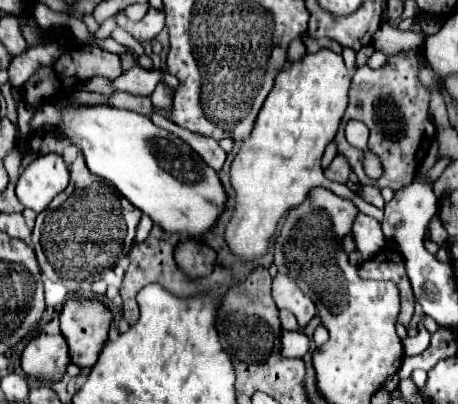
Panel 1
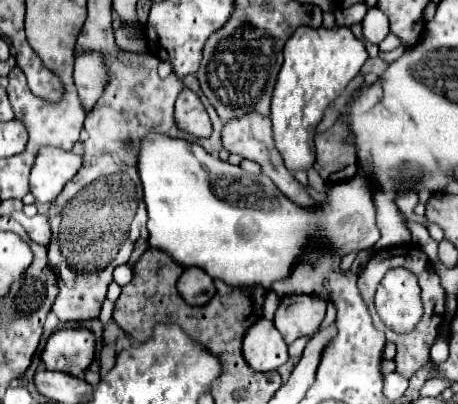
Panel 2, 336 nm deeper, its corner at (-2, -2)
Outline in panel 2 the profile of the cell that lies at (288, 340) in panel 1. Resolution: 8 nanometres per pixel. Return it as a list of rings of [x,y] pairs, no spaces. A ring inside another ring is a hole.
[[[258,320],[244,336],[244,358],[258,372],[278,370],[290,360],[288,344],[270,320]]]

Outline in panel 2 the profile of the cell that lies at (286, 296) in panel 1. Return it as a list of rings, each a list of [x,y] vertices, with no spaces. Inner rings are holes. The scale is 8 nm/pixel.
[[[284,296],[274,316],[274,326],[282,332],[284,340],[292,344],[296,338],[314,334],[324,320],[326,304],[314,296]]]

